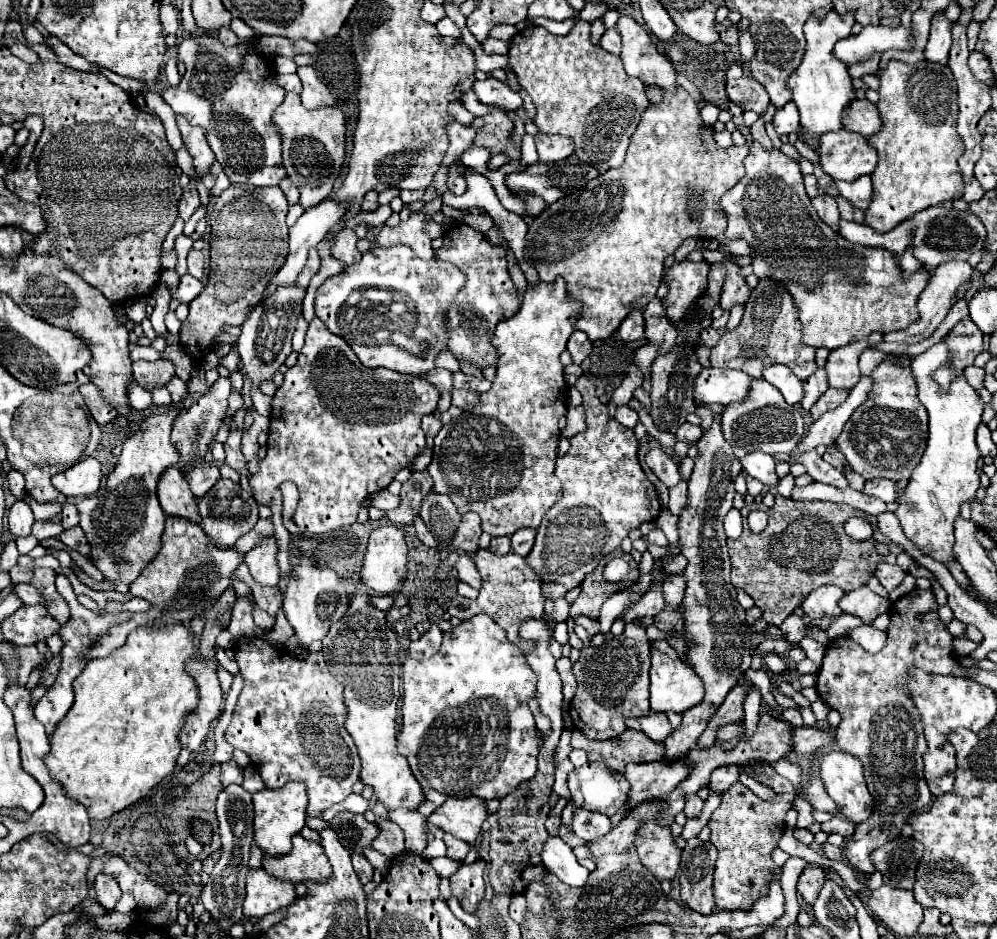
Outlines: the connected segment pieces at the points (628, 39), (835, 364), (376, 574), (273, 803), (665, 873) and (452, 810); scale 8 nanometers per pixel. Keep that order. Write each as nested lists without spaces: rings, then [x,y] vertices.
[[[619,16],[615,30],[623,38],[621,60],[625,64],[625,72],[629,76],[639,78],[645,84],[661,86],[663,90],[677,90],[677,72],[673,64],[657,52],[649,34],[639,26],[631,16]]]
[[[859,340],[841,348],[831,350],[825,370],[829,376],[831,388],[845,388],[851,390],[859,382],[859,356],[867,348],[867,340]]]
[[[393,524],[373,530],[361,566],[363,584],[383,596],[393,596],[405,576],[407,546],[403,530]]]
[[[287,782],[279,790],[261,790],[253,794],[255,800],[255,822],[253,822],[253,844],[265,856],[285,856],[291,852],[291,838],[299,834],[305,826],[305,808],[307,808],[307,792],[301,782]]]
[[[643,822],[635,834],[635,848],[641,864],[657,880],[673,880],[679,870],[681,850],[677,848],[671,828],[657,822]]]
[[[477,796],[469,798],[449,798],[439,806],[427,822],[441,828],[443,832],[453,834],[455,838],[473,844],[481,832],[481,824],[487,820],[487,804]]]

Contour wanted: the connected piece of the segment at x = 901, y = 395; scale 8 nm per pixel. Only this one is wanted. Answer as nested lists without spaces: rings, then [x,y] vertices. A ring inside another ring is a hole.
[[[883,360],[871,372],[871,378],[875,380],[871,396],[867,396],[867,400],[853,412],[851,420],[847,420],[835,446],[841,450],[851,470],[861,474],[865,480],[909,480],[925,452],[927,436],[927,412],[917,398],[911,364],[909,360],[901,364]]]

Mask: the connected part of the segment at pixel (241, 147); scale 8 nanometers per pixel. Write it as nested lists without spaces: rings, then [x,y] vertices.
[[[189,36],[179,44],[179,60],[185,62],[187,72],[177,88],[165,88],[161,98],[173,108],[173,112],[183,114],[189,124],[203,126],[207,130],[207,140],[215,158],[223,166],[231,184],[253,184],[253,186],[279,186],[285,178],[285,168],[281,164],[281,132],[271,122],[273,112],[285,98],[285,90],[273,82],[271,58],[257,54],[255,42],[239,42],[233,48],[223,46],[215,36]]]

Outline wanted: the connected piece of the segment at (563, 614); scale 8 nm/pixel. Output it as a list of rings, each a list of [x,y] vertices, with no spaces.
[[[559,598],[559,600],[555,602],[553,620],[555,620],[555,622],[565,622],[565,620],[569,618],[569,608],[571,608],[571,604],[569,604],[565,598]]]

